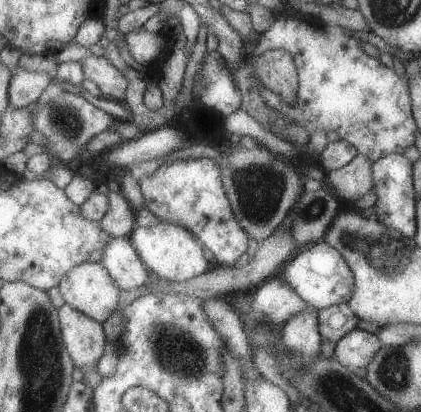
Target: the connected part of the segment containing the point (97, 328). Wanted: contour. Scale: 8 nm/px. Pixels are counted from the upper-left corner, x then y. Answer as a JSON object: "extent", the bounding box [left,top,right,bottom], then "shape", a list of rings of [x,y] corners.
{"extent":[61,303,106,371],"shape":[[[66,303],[61,307],[62,336],[76,365],[83,371],[97,368],[98,361],[106,353],[106,329],[104,325]]]}

